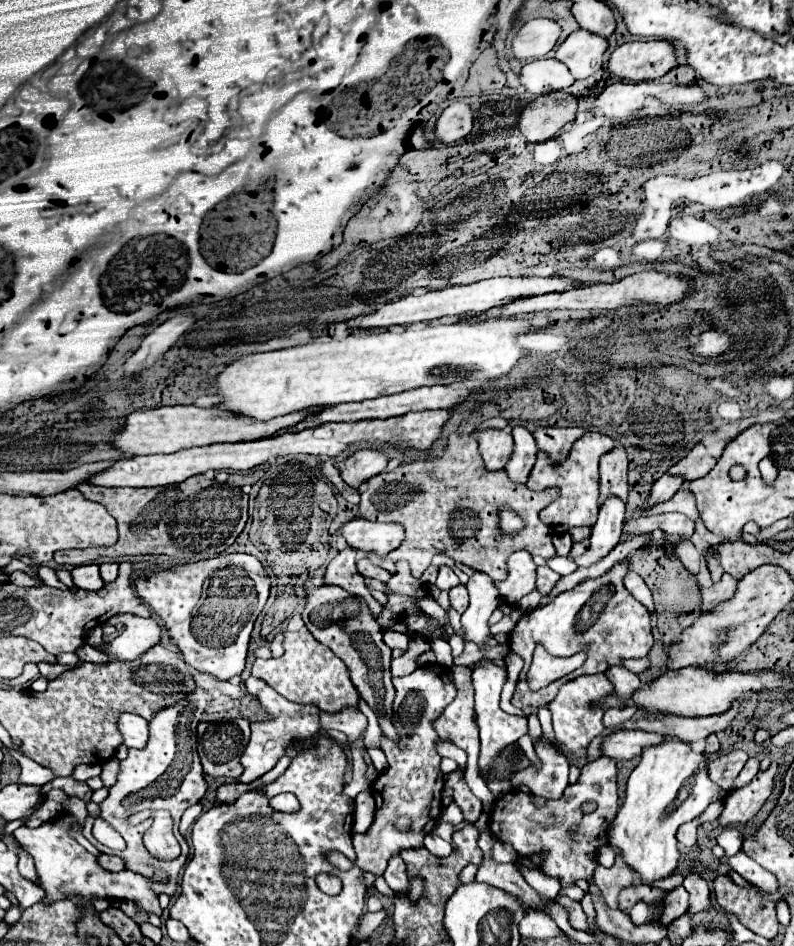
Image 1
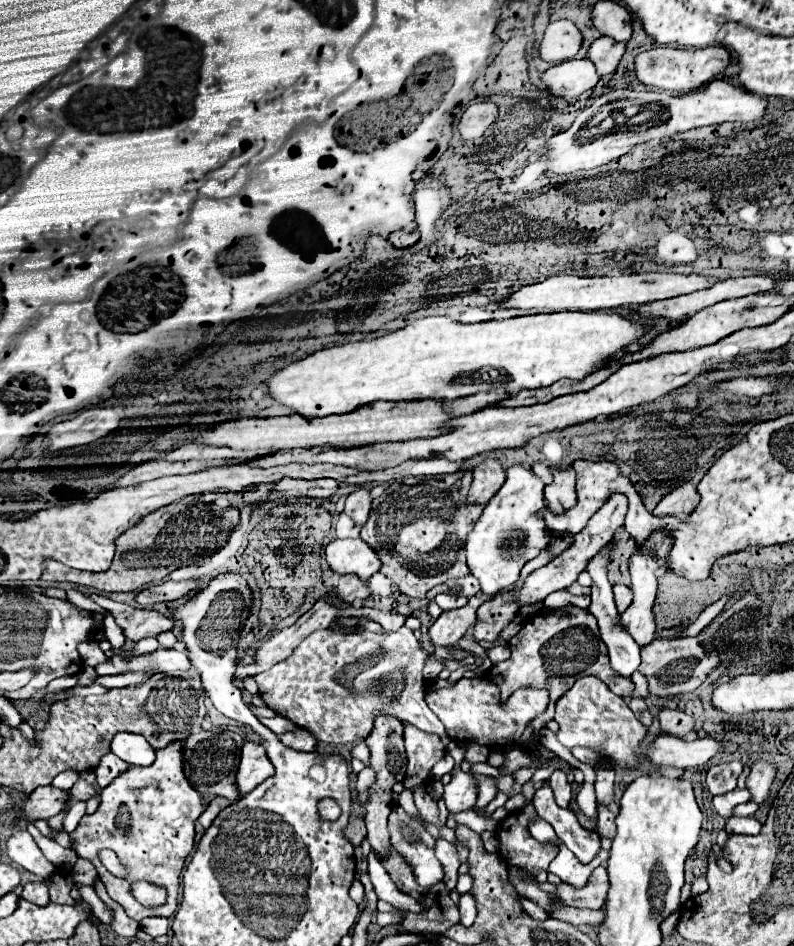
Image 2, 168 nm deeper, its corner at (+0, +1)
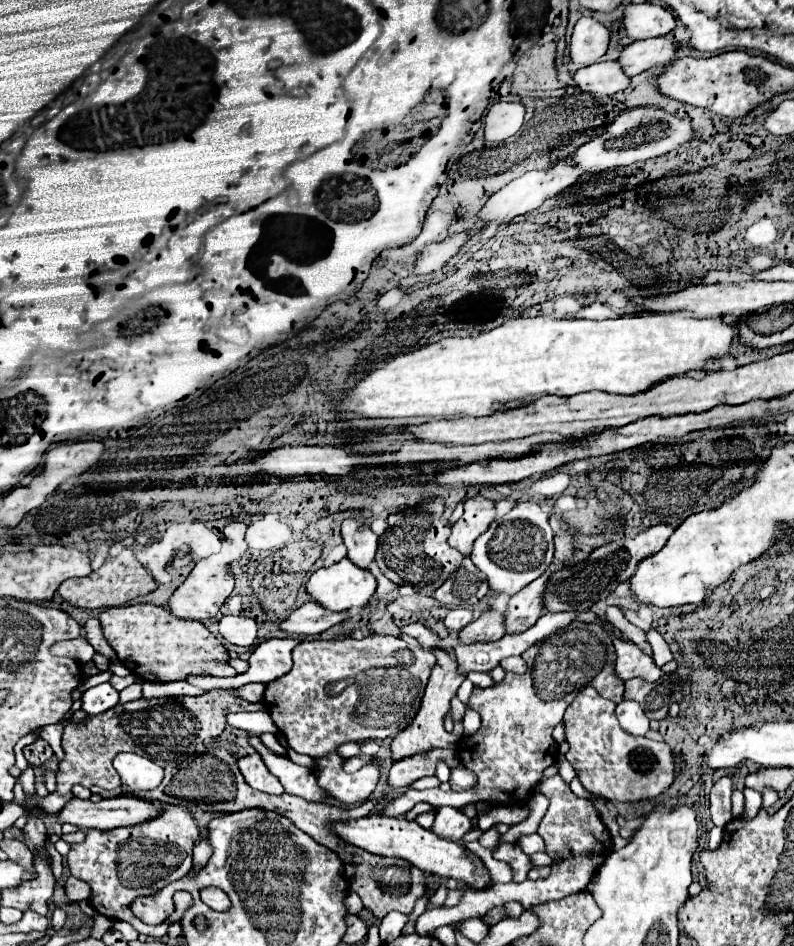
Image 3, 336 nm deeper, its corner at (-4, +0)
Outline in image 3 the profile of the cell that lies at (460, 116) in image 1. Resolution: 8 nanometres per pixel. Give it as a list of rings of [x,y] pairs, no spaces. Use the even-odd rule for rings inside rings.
[[[518,101],[514,103],[494,103],[484,117],[484,137],[488,143],[504,143],[514,137],[524,125],[526,107]]]

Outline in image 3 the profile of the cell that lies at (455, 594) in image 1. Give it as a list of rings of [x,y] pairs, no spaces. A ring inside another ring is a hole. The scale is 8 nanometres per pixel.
[[[436,649],[434,655],[438,659],[438,665],[434,667],[434,671],[428,679],[428,687],[426,687],[426,693],[424,693],[424,699],[422,699],[422,705],[420,705],[416,717],[392,741],[392,761],[402,761],[406,757],[424,755],[424,753],[428,753],[432,749],[440,749],[440,747],[456,747],[456,743],[458,743],[458,737],[450,735],[444,729],[444,719],[450,711],[450,701],[456,695],[456,691],[458,691],[458,687],[462,685],[464,679],[460,679],[458,673],[456,673],[458,665],[456,665],[454,657],[450,657],[446,651],[440,651],[440,649]]]

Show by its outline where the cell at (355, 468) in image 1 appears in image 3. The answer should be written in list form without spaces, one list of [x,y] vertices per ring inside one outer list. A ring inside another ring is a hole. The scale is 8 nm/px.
[[[352,517],[342,523],[342,537],[348,549],[348,559],[356,563],[356,567],[370,571],[370,565],[378,551],[378,537],[374,531]]]

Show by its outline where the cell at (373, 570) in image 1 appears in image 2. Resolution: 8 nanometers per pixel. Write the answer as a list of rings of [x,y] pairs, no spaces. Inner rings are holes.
[[[340,576],[336,590],[334,590],[334,598],[340,598],[342,602],[354,602],[356,598],[368,598],[370,596],[370,588],[368,588],[368,580],[358,580],[358,576]]]

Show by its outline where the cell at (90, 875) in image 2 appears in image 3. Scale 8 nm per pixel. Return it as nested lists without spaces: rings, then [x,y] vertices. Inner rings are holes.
[[[68,877],[66,881],[66,897],[70,903],[76,903],[80,899],[88,899],[90,897],[90,889],[84,881],[76,879],[76,877]]]

